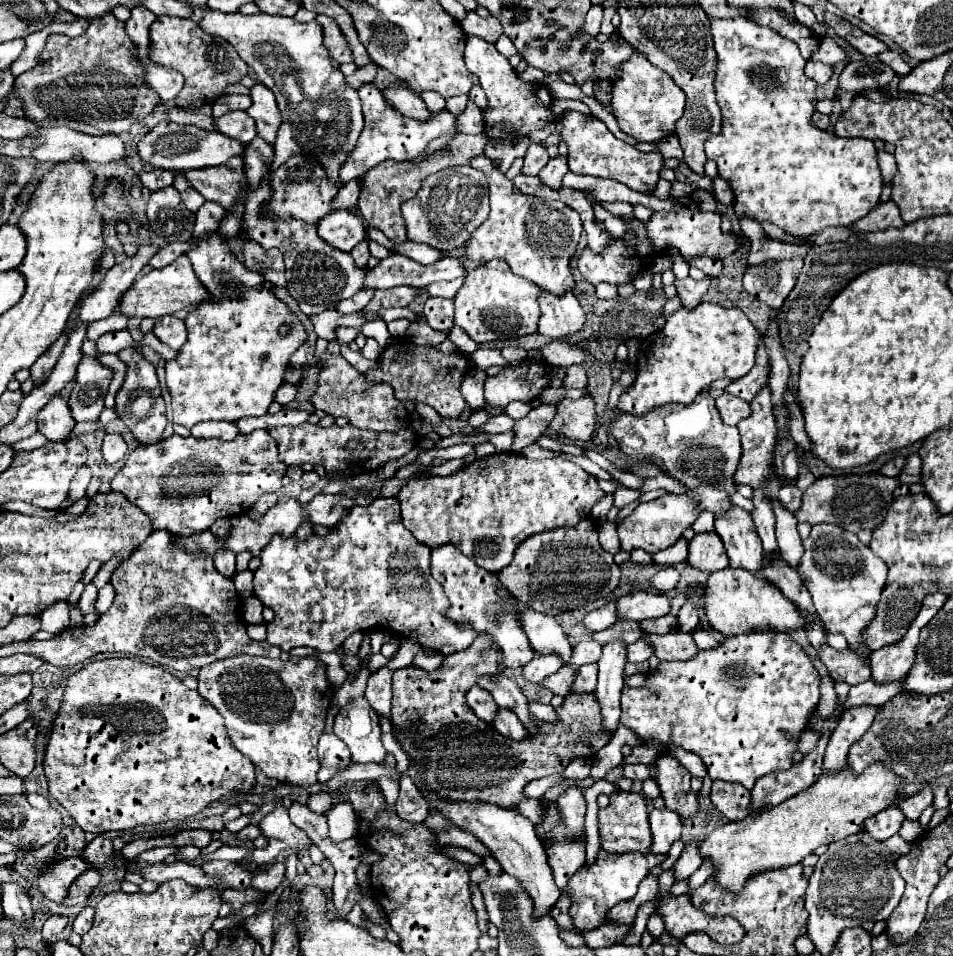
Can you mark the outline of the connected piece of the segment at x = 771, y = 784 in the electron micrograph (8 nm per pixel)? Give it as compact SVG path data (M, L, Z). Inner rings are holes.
M822 735L818 747L810 755L804 755L802 763L794 763L792 769L788 769L786 773L772 773L768 777L762 777L752 787L750 813L760 813L814 785L816 779L822 775L822 757L826 745L828 745L828 737Z

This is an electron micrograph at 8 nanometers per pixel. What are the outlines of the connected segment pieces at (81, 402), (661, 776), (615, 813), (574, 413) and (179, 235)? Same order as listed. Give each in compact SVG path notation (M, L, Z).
M82 357L80 365L78 365L78 375L76 375L76 387L70 395L70 409L76 421L96 421L98 415L104 409L104 397L108 393L108 385L112 381L112 369L104 367L98 359L92 357Z
M670 755L658 757L656 781L666 803L666 809L680 813L682 819L690 819L698 813L698 795L690 789L692 775Z
M632 791L612 793L610 805L600 809L598 817L600 817L598 823L600 823L602 849L606 849L610 853L628 853L628 851L648 853L652 835L648 833L648 805L646 805L646 797L642 793L632 793Z
M592 395L580 399L562 399L556 415L548 425L550 435L586 443L592 439L596 425L596 401Z
M174 187L158 189L150 193L146 205L146 217L152 231L162 237L166 243L170 241L188 241L194 227L194 215L184 209L180 201L180 193Z

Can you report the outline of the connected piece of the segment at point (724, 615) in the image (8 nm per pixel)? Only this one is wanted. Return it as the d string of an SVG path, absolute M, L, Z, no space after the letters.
M724 569L720 573L710 573L704 583L704 611L708 625L722 635L744 635L758 629L772 627L776 631L792 631L804 627L804 617L778 587L756 573L744 573L744 569Z

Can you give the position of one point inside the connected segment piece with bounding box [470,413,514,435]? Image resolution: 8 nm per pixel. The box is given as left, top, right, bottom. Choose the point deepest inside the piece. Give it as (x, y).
(499, 423)

